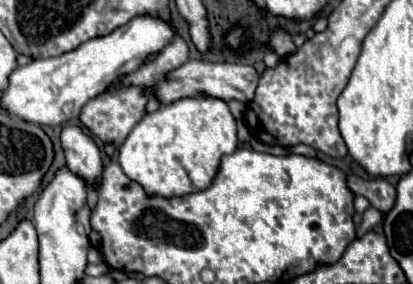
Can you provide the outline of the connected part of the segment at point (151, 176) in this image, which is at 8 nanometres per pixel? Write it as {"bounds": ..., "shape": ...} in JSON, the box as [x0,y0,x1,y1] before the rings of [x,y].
{"bounds":[119,93,237,197],"shape":[[[205,93],[177,99],[147,113],[119,147],[119,163],[125,175],[145,187],[149,195],[183,197],[211,185],[223,155],[237,149],[237,125],[223,99]]]}

